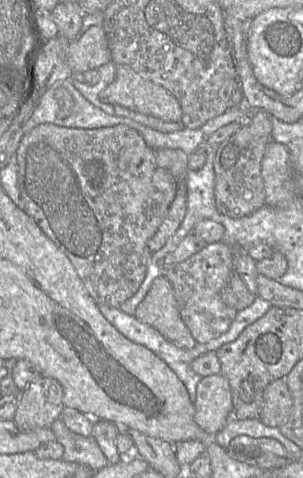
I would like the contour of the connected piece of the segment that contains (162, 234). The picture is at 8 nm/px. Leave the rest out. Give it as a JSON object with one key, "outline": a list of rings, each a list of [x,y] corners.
{"outline":[[[177,181],[176,196],[170,205],[169,211],[157,232],[148,241],[148,248],[152,254],[162,248],[167,240],[175,233],[185,217],[186,209],[187,185],[185,182]]]}

